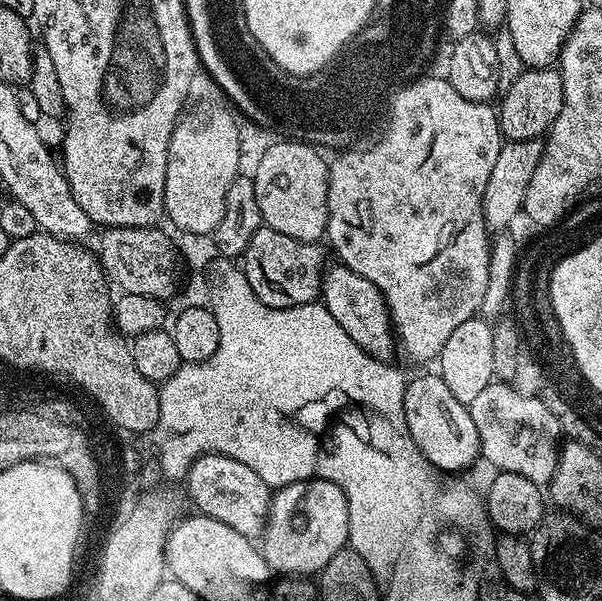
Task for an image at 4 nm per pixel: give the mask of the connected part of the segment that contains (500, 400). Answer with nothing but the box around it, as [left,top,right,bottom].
[473,379,561,487]

